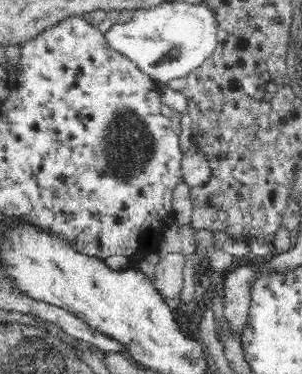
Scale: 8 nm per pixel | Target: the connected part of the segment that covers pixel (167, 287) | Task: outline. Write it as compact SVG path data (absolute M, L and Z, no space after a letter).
M168 253L162 255L155 268L154 289L168 302L176 303L184 285L183 254Z

